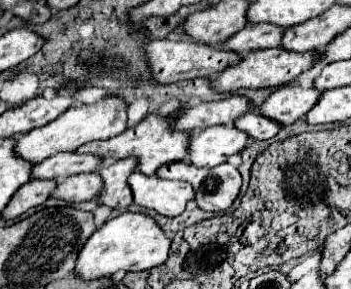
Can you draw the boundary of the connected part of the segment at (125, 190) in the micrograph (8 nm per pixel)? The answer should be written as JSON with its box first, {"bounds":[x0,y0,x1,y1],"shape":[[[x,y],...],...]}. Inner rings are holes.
{"bounds":[99,158,137,210],"shape":[[[131,158],[117,160],[117,162],[101,168],[99,174],[105,182],[105,190],[99,196],[101,204],[105,204],[109,208],[121,208],[123,210],[133,202],[131,188],[127,184],[133,170],[137,170],[137,160],[131,160]]]}

